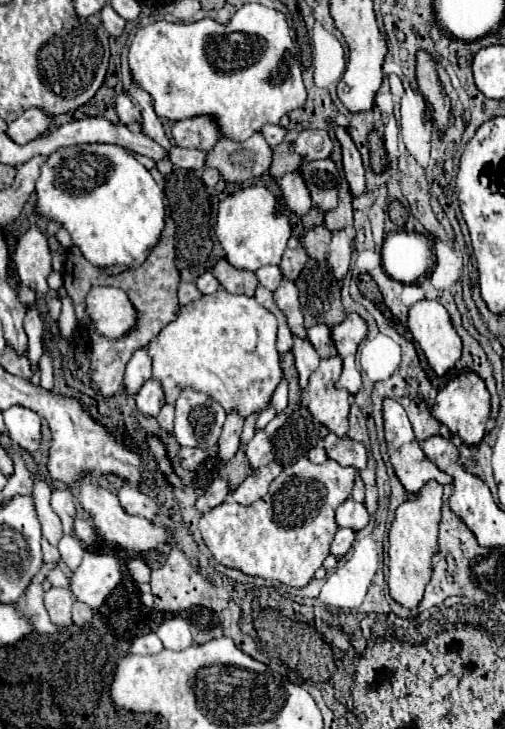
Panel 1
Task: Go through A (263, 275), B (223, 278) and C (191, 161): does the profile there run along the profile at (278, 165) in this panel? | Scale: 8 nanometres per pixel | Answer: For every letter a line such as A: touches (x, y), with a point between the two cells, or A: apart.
A: apart
B: apart
C: apart

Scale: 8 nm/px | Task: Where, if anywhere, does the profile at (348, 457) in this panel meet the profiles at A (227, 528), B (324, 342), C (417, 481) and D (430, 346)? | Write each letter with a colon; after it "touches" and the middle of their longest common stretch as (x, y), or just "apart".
A: touches (343, 466)
B: apart
C: apart
D: apart

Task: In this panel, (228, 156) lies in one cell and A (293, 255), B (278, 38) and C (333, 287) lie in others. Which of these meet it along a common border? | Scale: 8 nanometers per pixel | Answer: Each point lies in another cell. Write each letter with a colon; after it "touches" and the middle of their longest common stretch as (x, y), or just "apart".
A: apart
B: touches (239, 141)
C: apart

